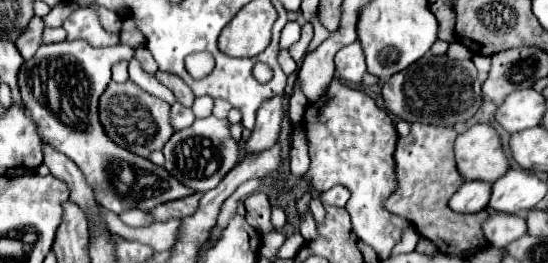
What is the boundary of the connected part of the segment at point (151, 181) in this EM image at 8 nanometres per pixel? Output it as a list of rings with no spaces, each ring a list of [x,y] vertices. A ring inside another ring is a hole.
[[[61,41],[41,45],[33,59],[25,61],[19,71],[19,87],[23,103],[37,125],[39,135],[57,151],[65,153],[85,175],[89,187],[95,193],[99,205],[119,215],[127,207],[120,203],[131,203],[131,207],[139,207],[143,211],[155,209],[159,203],[181,199],[191,195],[193,189],[181,185],[165,167],[151,163],[139,155],[133,155],[113,143],[99,121],[99,97],[111,81],[111,65],[123,59],[131,59],[135,49],[129,45],[115,47],[93,47],[85,41]],[[113,163],[129,163],[135,165],[135,185],[119,185],[119,181],[111,175],[109,167]]]

